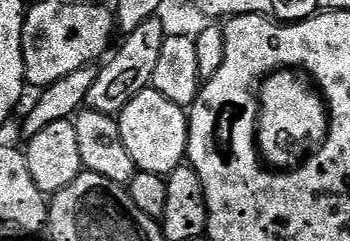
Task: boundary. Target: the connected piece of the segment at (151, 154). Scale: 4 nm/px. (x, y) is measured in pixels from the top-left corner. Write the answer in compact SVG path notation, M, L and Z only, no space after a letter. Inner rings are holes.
M148 88L125 104L123 111L117 115L117 121L121 140L125 140L125 148L129 148L129 156L133 156L139 170L166 176L184 165L189 123L189 114L184 107L173 104L173 100L165 100L161 92Z

